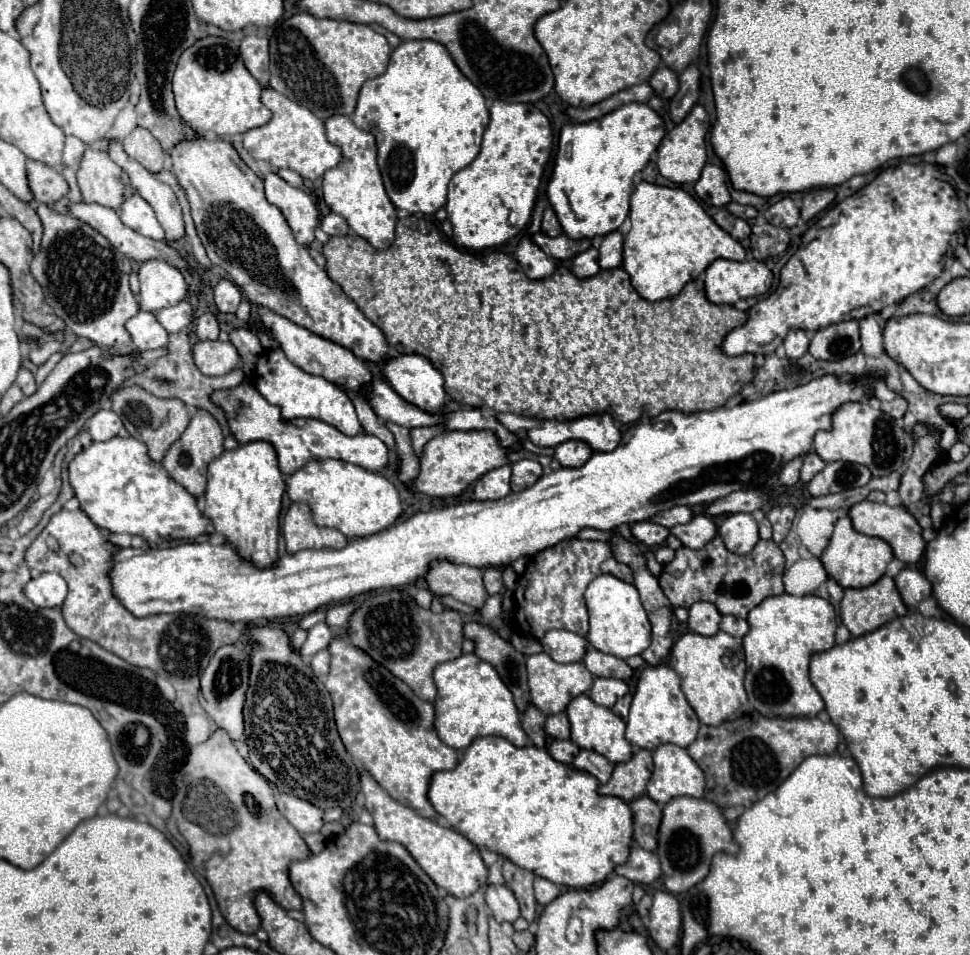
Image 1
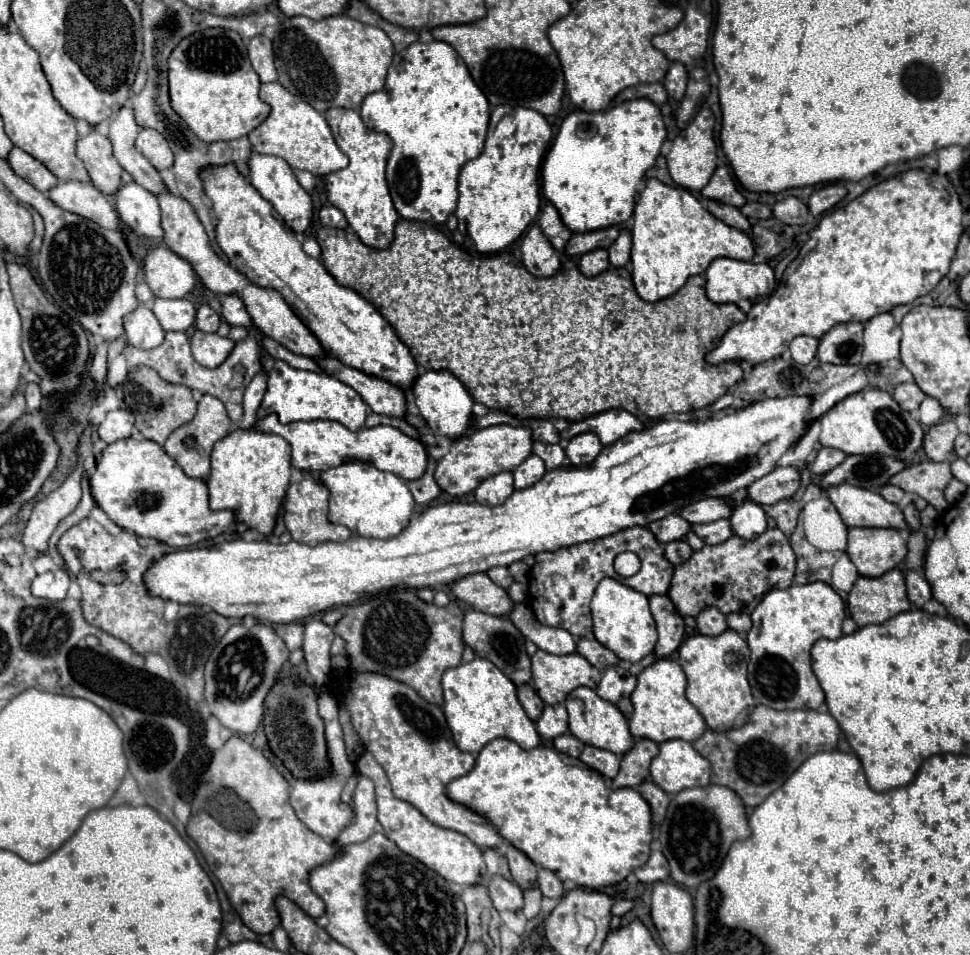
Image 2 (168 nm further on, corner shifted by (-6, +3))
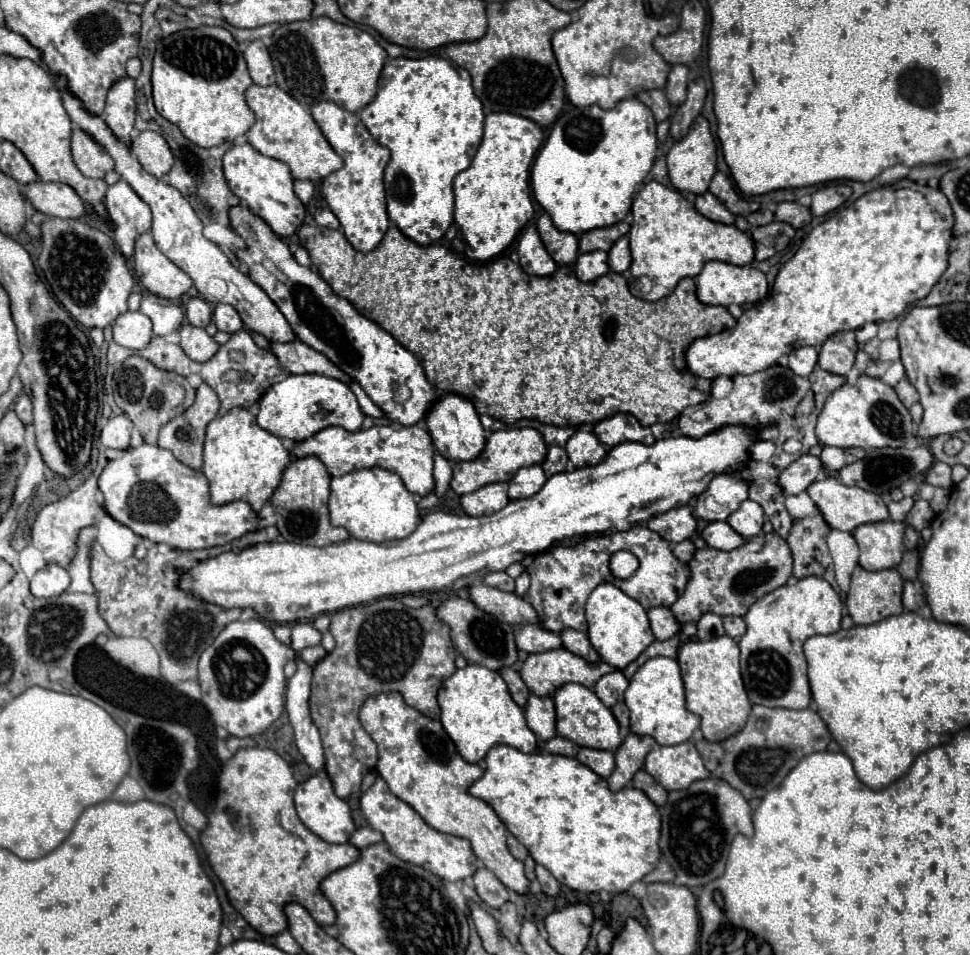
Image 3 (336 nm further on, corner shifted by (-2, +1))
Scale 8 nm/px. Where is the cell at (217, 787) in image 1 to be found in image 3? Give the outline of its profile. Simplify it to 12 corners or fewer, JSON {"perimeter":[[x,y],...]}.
{"perimeter":[[238,749],[200,833],[232,907],[260,935],[286,903],[318,925],[318,885],[358,859],[300,823],[312,772]]}

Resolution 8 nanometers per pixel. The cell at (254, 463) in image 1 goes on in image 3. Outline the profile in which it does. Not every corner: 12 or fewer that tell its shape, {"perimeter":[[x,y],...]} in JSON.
{"perimeter":[[248,409],[206,429],[210,501],[258,513],[288,449]]}

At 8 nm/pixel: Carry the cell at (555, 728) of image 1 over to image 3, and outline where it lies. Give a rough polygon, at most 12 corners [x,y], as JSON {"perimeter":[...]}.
{"perimeter":[[530,695],[528,727],[548,741],[556,735],[556,707],[550,697]]}

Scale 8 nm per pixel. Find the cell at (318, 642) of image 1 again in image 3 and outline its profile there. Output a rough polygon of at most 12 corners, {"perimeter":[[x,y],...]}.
{"perimeter":[[312,623],[292,627],[294,651],[320,645],[322,633]]}

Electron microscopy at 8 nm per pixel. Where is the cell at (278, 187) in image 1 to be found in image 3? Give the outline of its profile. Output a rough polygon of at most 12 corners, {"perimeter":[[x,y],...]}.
{"perimeter":[[252,145],[224,155],[224,175],[242,205],[276,235],[304,221],[286,163]]}

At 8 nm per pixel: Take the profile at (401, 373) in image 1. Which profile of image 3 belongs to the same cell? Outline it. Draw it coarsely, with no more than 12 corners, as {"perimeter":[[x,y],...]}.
{"perimeter":[[446,393],[424,423],[448,461],[470,461],[486,435],[474,405]]}

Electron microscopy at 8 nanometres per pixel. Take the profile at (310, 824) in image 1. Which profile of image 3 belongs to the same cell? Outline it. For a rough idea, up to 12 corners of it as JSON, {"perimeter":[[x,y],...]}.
{"perimeter":[[326,769],[294,791],[300,821],[328,843],[356,829]]}

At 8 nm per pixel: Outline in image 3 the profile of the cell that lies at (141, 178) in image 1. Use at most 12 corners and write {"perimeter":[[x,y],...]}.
{"perimeter":[[134,79],[112,85],[102,119],[130,147],[136,117]]}

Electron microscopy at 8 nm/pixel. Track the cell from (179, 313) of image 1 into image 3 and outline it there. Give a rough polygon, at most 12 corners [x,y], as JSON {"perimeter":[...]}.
{"perimeter":[[144,295],[140,311],[154,335],[180,329],[184,313],[168,299]]}

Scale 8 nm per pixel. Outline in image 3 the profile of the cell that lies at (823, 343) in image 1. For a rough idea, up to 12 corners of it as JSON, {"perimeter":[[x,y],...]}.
{"perimeter":[[838,331],[820,347],[818,367],[846,375],[858,343]]}

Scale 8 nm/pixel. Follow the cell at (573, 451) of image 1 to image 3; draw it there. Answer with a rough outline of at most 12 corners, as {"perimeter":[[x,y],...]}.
{"perimeter":[[590,431],[566,443],[574,467],[596,465],[606,447]]}

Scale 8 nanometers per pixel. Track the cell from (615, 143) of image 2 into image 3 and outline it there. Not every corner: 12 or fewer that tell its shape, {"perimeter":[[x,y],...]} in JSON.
{"perimeter":[[638,99],[566,111],[532,165],[556,229],[630,211],[656,121]]}

